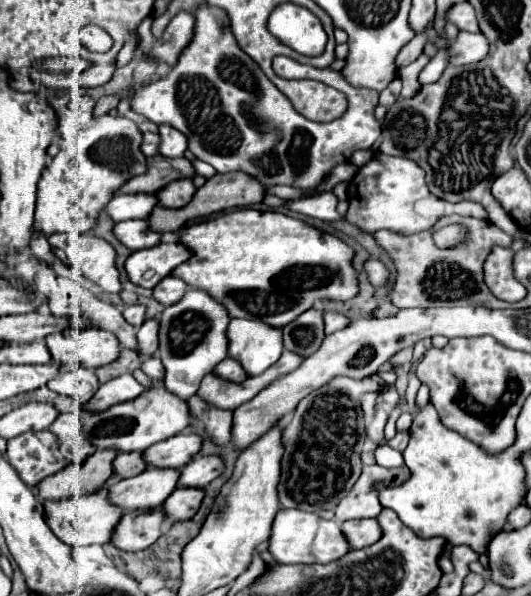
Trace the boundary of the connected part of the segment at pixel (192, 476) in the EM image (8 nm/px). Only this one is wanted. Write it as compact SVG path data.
M196 457L180 469L178 487L202 489L222 471L224 471L224 461L220 457Z

